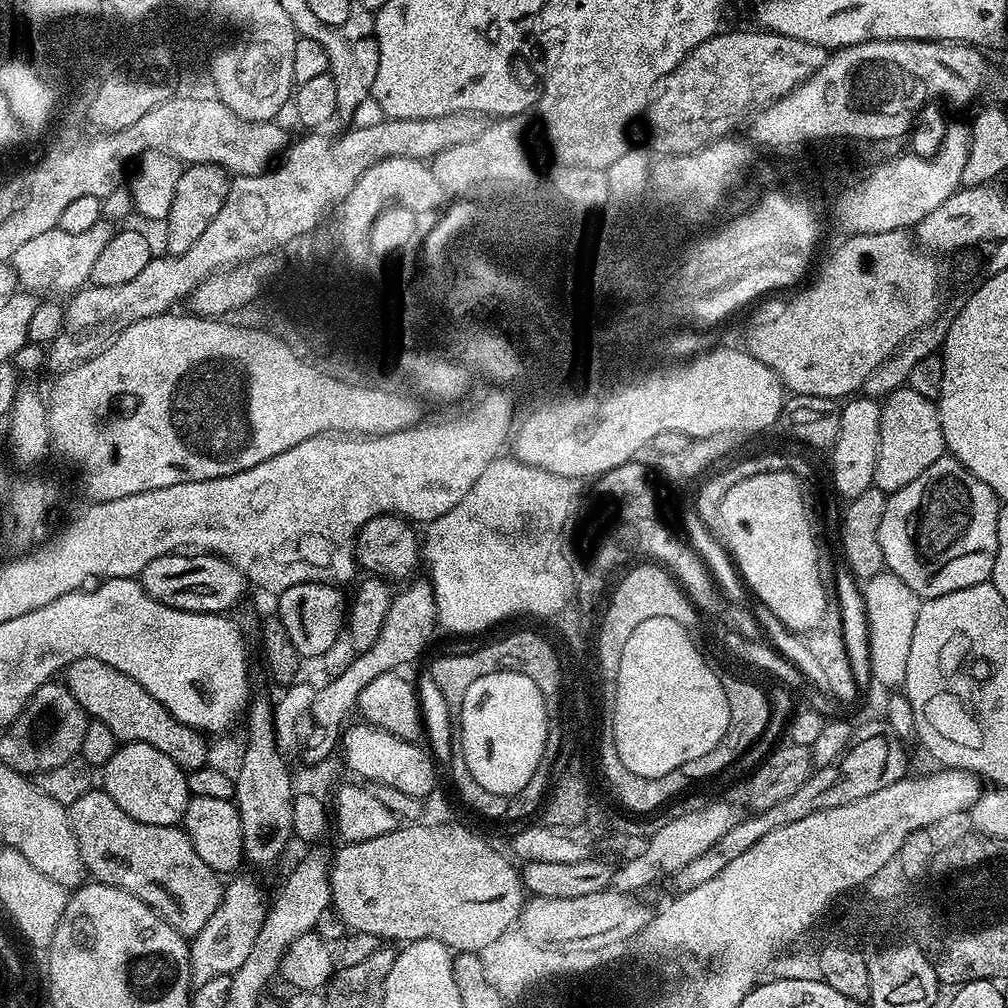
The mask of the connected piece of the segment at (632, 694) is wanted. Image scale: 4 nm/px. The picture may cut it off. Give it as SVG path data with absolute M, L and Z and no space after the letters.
M646 618L646 622L635 627L634 634L626 638L626 646L622 649L613 700L614 742L623 765L645 778L661 778L671 771L687 769L694 758L702 758L702 754L714 750L718 742L722 742L726 726L730 726L730 702L725 702L716 676L708 672L700 656L695 656L684 634L676 624L668 624L666 618Z

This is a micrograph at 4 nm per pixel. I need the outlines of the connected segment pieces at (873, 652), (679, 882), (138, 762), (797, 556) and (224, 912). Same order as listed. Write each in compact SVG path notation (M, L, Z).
M887 570L879 572L863 585L864 605L868 615L870 634L870 666L872 679L878 685L892 688L903 685L906 678L906 662L910 658L910 638L914 638L914 622L918 622L918 610L922 600L902 578Z
M883 719L872 720L861 728L857 727L852 733L852 743L843 756L832 764L816 768L812 777L795 794L790 794L790 798L770 806L770 810L753 811L745 815L743 820L731 827L704 854L699 854L698 858L682 866L674 875L675 891L689 892L694 890L694 886L702 886L702 882L710 882L710 878L717 876L718 870L726 870L726 866L730 866L730 862L734 862L738 854L746 854L746 850L750 850L754 842L762 842L762 838L766 838L770 830L778 830L778 826L790 826L790 822L798 822L815 812L858 802L858 798L866 798L874 794L874 790L882 790L903 780L909 771L908 756L900 744L903 744L901 737Z
M121 743L116 752L102 766L104 784L102 790L130 814L143 824L158 826L179 825L186 814L186 806L190 799L187 788L187 775L162 750L154 750L154 746L145 744Z
M756 470L750 478L742 478L742 482L738 482L734 486L730 486L730 490L726 490L726 498L722 498L720 509L716 511L715 519L720 520L720 532L724 535L724 544L729 548L730 556L739 571L743 582L750 589L751 595L756 595L782 623L788 628L793 628L794 631L800 632L799 634L807 634L823 625L824 611L828 605L830 596L826 591L826 587L821 583L818 572L819 556L812 556L812 543L817 540L817 537L810 538L808 536L808 524L804 524L804 511L803 506L800 504L801 492L796 492L796 482L800 476L792 480L795 476L794 472L785 472L777 470Z
M236 874L232 881L224 884L224 897L220 900L218 910L210 914L210 922L202 926L197 936L191 937L188 950L188 965L192 971L192 984L206 982L209 978L231 976L246 962L250 950L254 947L254 938L264 921L266 900L264 892L248 876Z

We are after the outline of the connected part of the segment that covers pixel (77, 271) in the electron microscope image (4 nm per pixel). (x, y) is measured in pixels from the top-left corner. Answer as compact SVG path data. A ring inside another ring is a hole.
M102 218L90 230L82 234L66 234L66 230L54 227L46 234L37 234L30 242L22 242L22 247L11 258L11 266L16 274L16 283L29 294L71 294L87 285L92 279L94 261L102 254L106 242L110 242L114 225L108 218Z

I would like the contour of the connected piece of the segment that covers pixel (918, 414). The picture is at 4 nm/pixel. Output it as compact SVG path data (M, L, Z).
M903 386L883 397L880 404L880 429L878 430L878 462L874 466L874 487L879 492L891 494L910 486L922 470L934 466L946 455L942 434L940 409L935 403L914 389Z

